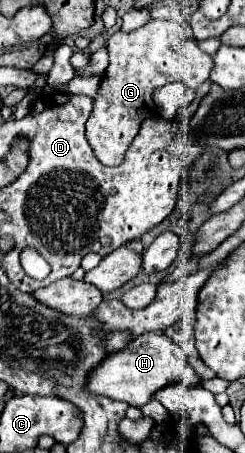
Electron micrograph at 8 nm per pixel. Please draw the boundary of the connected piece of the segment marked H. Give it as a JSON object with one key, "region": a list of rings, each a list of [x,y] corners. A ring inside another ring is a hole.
{"region":[[[145,332],[139,338],[135,338],[125,352],[115,352],[103,358],[97,370],[89,374],[85,390],[113,400],[123,400],[129,406],[143,406],[153,398],[157,390],[161,390],[171,382],[179,382],[183,386],[195,386],[199,384],[199,378],[189,366],[183,348],[179,344],[175,344],[163,332]]]}

